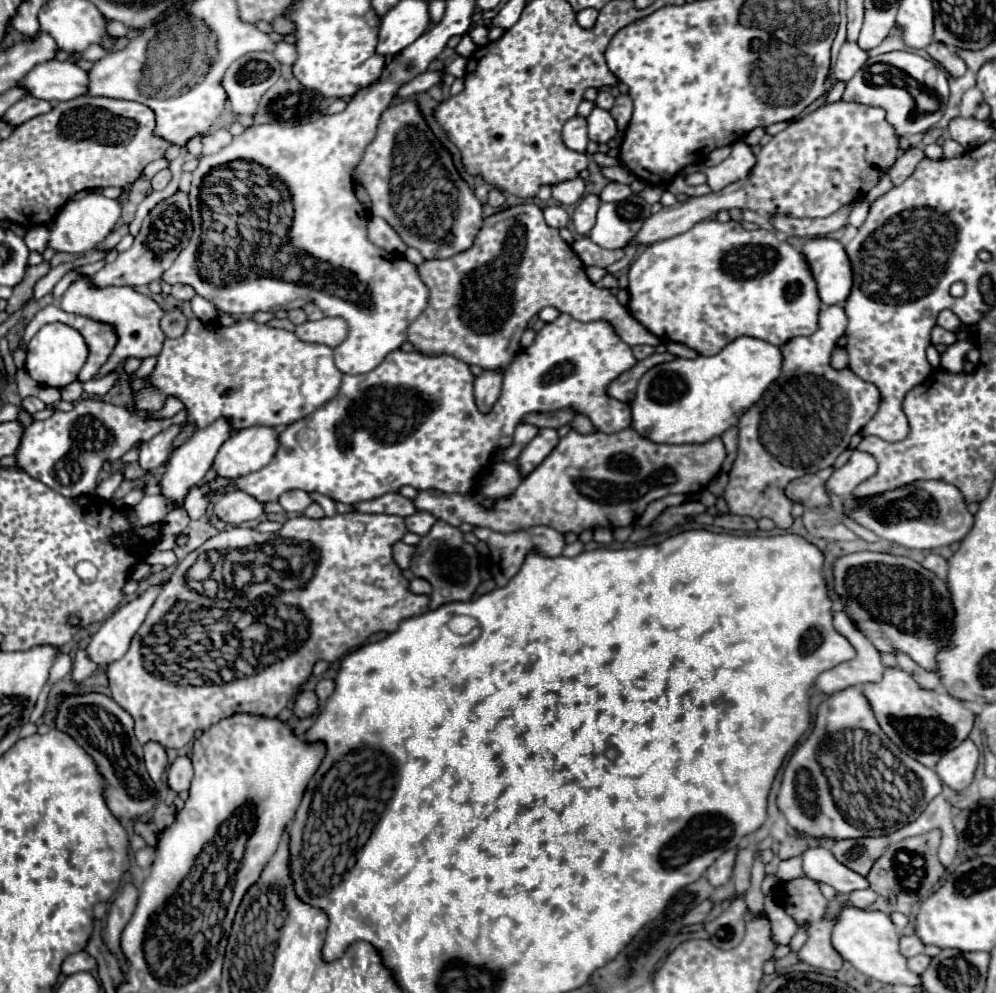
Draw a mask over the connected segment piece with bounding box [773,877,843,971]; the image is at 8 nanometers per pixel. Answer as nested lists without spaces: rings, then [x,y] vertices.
[[[807,877],[791,879],[791,881],[785,881],[785,883],[779,883],[777,889],[773,891],[773,895],[775,895],[775,901],[787,911],[787,915],[791,915],[795,919],[795,923],[799,927],[807,927],[809,939],[805,941],[805,945],[797,953],[799,961],[809,963],[809,965],[819,967],[819,969],[831,969],[831,971],[841,969],[843,959],[835,951],[835,947],[831,945],[831,931],[833,931],[833,925],[837,923],[837,917],[825,917],[827,915],[827,899],[823,897],[823,893],[819,889],[819,883],[815,883]]]

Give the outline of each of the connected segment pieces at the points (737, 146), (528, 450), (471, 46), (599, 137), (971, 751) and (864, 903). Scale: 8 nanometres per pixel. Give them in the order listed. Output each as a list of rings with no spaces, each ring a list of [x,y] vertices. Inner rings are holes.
[[[745,141],[733,143],[731,149],[733,149],[731,155],[723,163],[705,169],[707,183],[709,183],[709,187],[713,191],[721,191],[729,183],[735,183],[735,181],[745,179],[749,175],[749,171],[757,163],[757,157],[755,157],[753,149]]]
[[[551,427],[541,429],[539,435],[535,439],[531,439],[527,443],[527,447],[519,455],[521,475],[529,475],[553,451],[553,447],[557,445],[557,441],[559,441],[559,437],[557,437],[555,429],[551,429]]]
[[[463,35],[461,41],[459,41],[459,45],[455,47],[455,51],[457,51],[461,57],[469,57],[469,55],[475,51],[475,43],[471,41],[469,35]]]
[[[595,107],[591,111],[591,115],[587,117],[589,123],[589,139],[595,143],[607,143],[615,137],[617,133],[617,125],[613,121],[613,117],[609,115],[609,111]]]
[[[965,739],[959,747],[947,751],[935,765],[941,781],[953,791],[963,791],[971,785],[979,761],[979,751],[971,739]]]
[[[871,889],[853,891],[853,893],[849,895],[849,901],[851,901],[855,907],[859,907],[859,909],[867,909],[875,899],[877,899],[877,895],[875,895]]]

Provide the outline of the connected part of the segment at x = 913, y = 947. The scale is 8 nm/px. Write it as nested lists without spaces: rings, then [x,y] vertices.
[[[911,935],[911,937],[901,937],[899,947],[901,947],[901,953],[903,953],[905,957],[919,955],[919,953],[923,953],[923,949],[925,949],[925,945],[921,943],[921,939],[917,939],[917,935]]]

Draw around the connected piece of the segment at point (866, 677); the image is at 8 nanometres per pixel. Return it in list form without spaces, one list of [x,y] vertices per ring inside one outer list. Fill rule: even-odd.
[[[835,613],[833,623],[835,623],[835,629],[851,641],[857,655],[855,659],[847,663],[839,663],[837,667],[821,673],[815,683],[817,689],[831,695],[835,691],[843,691],[853,685],[881,681],[883,661],[881,661],[881,653],[873,647],[873,643],[861,631],[857,631],[855,623],[845,613]]]

